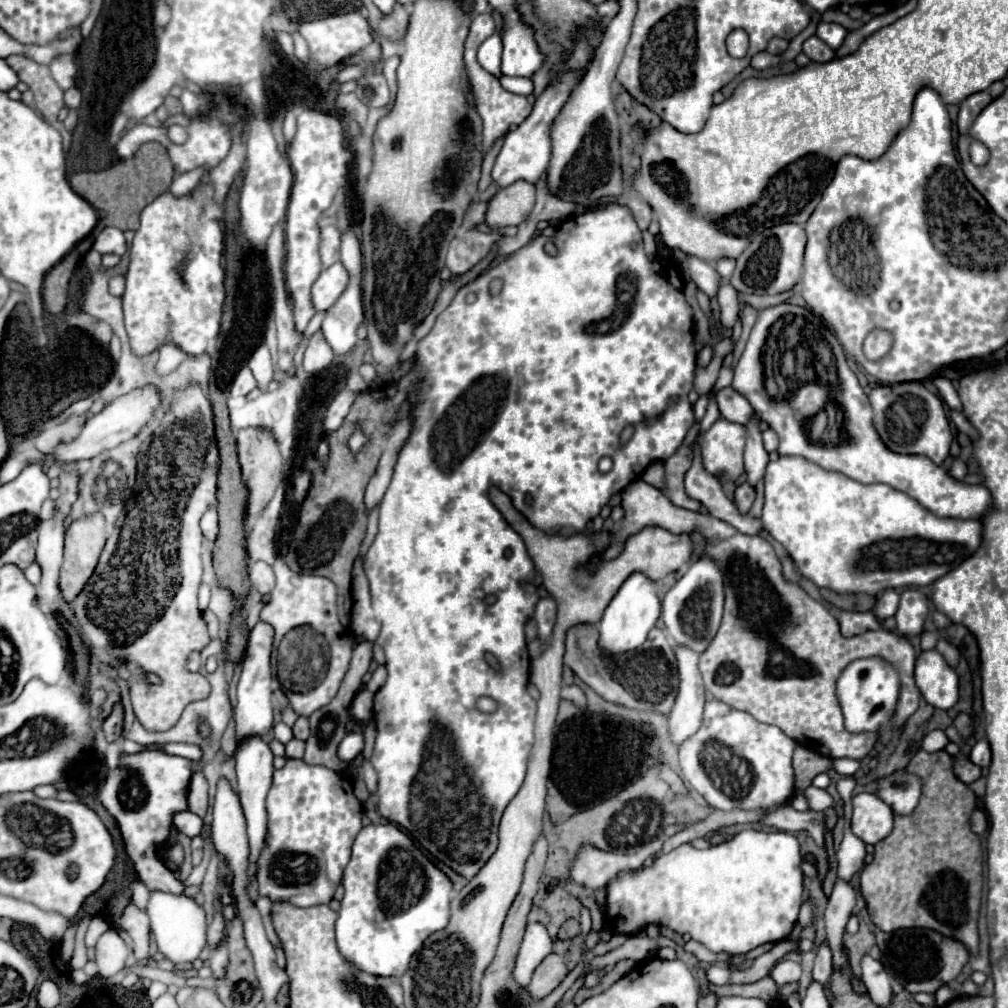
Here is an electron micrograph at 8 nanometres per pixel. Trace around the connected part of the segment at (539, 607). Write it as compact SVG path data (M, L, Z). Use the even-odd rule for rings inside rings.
M552 596L540 598L540 602L536 604L536 612L534 612L534 620L538 622L538 636L542 640L546 640L556 624L556 614L558 614L558 604L554 602Z

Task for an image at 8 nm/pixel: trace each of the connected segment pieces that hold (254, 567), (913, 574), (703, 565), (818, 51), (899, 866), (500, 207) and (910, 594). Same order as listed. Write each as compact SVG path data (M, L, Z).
M252 562L250 564L250 582L252 588L256 588L260 594L270 594L274 588L274 570L266 562Z
M698 456L686 472L684 484L690 498L702 502L712 516L732 524L742 534L758 534L760 530L766 530L786 548L804 578L814 582L818 588L828 588L836 594L878 596L886 588L932 584L934 580L942 578L946 572L962 564L968 556L972 556L980 544L982 534L982 524L978 520L940 518L920 506L908 494L898 492L886 484L860 484L846 478L844 474L824 470L818 464L806 462L798 456L780 456L776 462L768 464L764 476L764 508L760 518L740 516L730 498L722 492L722 484L718 482L718 478L704 470Z
M704 556L690 564L688 572L676 582L676 586L662 600L662 620L670 638L678 644L690 646L696 652L704 652L710 640L716 636L724 610L724 574L716 558Z
M810 36L806 42L804 42L804 54L812 60L812 62L830 62L834 58L834 50L824 44L818 36Z
M918 750L914 754L914 758L910 760L910 764L906 766L908 772L916 772L922 780L924 780L924 790L922 790L922 798L920 798L920 804L918 808L910 814L910 816L896 816L894 818L894 830L888 838L884 838L882 842L878 842L874 848L874 860L870 864L864 866L862 874L860 874L860 890L862 890L862 896L864 900L868 902L868 912L870 912L870 918L872 922L884 930L884 932L892 932L892 930L900 930L900 928L930 928L930 930L938 930L942 936L946 938L954 938L958 942L962 942L970 954L978 954L978 910L980 910L980 890L982 890L982 852L980 852L980 836L976 836L972 830L970 830L970 814L974 812L974 806L976 806L976 796L974 792L964 784L960 782L954 772L952 772L952 756L944 750L940 752L926 752L926 750Z
M514 182L508 188L494 194L488 204L486 224L490 228L500 226L518 226L524 222L536 204L536 184L532 182Z
M904 590L896 612L896 628L902 636L916 636L924 628L928 614L928 598L918 590Z

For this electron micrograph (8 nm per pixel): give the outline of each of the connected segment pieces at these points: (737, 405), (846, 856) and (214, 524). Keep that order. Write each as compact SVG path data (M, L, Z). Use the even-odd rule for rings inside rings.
M722 388L716 394L716 402L718 402L720 414L734 424L746 426L746 422L750 422L750 418L754 416L754 408L750 406L750 402L742 394L734 392L732 388Z
M846 830L836 856L838 856L838 878L850 880L864 866L866 844L858 836L854 836L850 830Z
M208 508L200 520L200 526L202 526L202 534L208 538L208 540L214 540L216 534L218 534L218 516L216 516L216 508Z

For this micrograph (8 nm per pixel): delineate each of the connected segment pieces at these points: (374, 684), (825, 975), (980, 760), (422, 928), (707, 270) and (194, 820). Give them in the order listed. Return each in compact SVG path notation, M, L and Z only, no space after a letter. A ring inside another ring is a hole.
M380 665L373 673L369 682L366 684L366 688L370 690L370 692L376 692L378 688L381 688L387 678L386 668Z
M824 942L820 948L818 948L818 954L816 954L816 960L814 960L814 980L818 984L822 984L824 992L828 994L828 984L830 984L830 978L832 978L832 954L830 954L830 948L828 944Z
M986 740L976 742L976 746L974 746L972 752L970 752L970 760L972 760L976 766L980 766L980 768L990 766L990 746L988 746Z
M394 824L360 830L342 884L346 894L336 921L336 942L340 954L362 972L400 978L422 942L448 924L450 880Z
M688 256L688 272L690 272L690 280L708 296L714 298L716 290L718 290L718 276L714 274L714 266L700 260L700 258L692 258Z
M190 810L174 814L172 822L178 828L178 832L182 832L188 838L194 838L194 836L198 836L202 832L202 818L196 816L196 814L192 814Z

